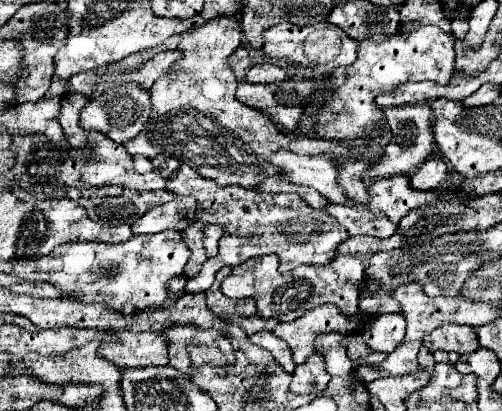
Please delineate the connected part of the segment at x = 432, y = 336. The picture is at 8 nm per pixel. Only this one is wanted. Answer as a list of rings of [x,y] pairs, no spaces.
[[[444,323],[432,333],[428,333],[424,337],[424,345],[430,351],[442,349],[442,351],[456,351],[460,355],[472,353],[480,347],[474,329],[468,325],[456,325],[456,323]]]

